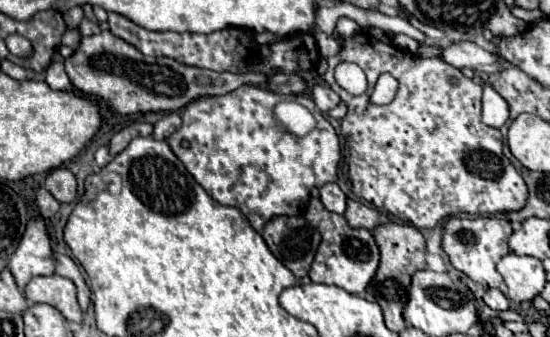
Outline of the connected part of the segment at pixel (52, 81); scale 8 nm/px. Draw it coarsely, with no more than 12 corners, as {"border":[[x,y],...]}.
{"border":[[52,62],[46,82],[54,90],[72,90],[64,62]]}

